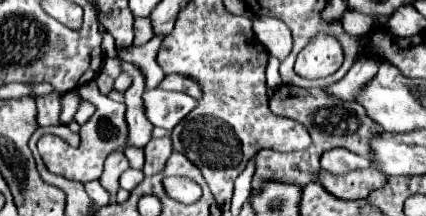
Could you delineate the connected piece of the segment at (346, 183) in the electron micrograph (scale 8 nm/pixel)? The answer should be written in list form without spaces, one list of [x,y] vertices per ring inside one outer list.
[[[368,168],[368,170],[356,170],[344,176],[334,176],[328,172],[320,172],[318,182],[328,186],[328,190],[344,200],[350,198],[366,198],[370,192],[382,188],[388,182],[388,176],[384,176],[384,172],[376,170],[376,168]]]

